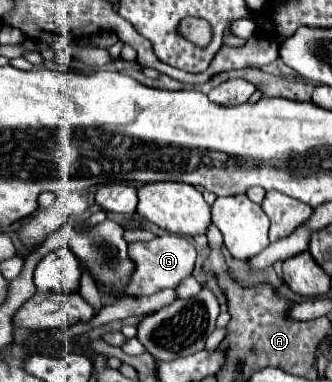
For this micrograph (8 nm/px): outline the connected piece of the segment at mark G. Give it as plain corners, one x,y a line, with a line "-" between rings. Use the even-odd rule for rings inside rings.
160,235
154,237
150,241
134,241
128,243
128,251
130,251
130,259
134,259
134,275
130,277
130,283
124,287
124,295
130,297
142,297
142,295
152,295
158,293
162,289
174,289
184,277
188,277
194,269
194,261
196,261
196,249
194,243
186,237
182,239
182,235

